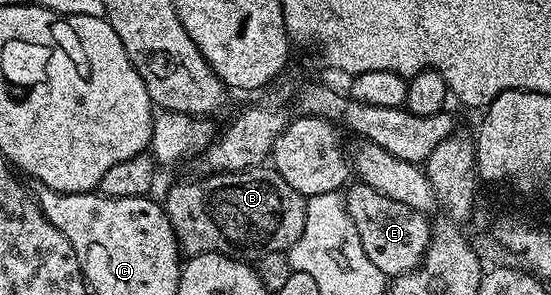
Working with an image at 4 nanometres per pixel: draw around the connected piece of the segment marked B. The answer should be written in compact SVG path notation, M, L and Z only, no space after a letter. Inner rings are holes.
M254 167L252 169L242 169L239 173L211 173L202 176L201 181L181 181L178 185L173 185L169 189L169 194L163 197L165 213L169 217L171 227L177 236L177 243L181 247L182 254L192 255L194 253L222 253L228 257L244 259L250 263L256 262L258 258L270 254L271 252L286 252L303 235L303 223L307 223L307 207L305 206L307 198L299 195L295 187L287 184L287 179L283 179L278 173L274 173L269 167Z

